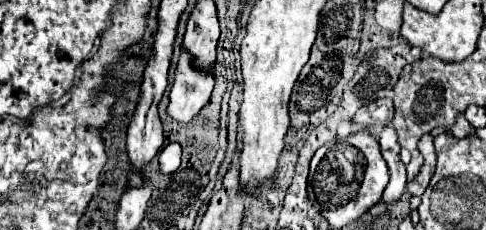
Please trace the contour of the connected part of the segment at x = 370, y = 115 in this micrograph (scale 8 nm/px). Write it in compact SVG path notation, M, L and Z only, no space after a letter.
M383 98L383 100L375 100L363 108L357 110L357 114L353 116L353 122L355 124L361 124L361 126L367 126L369 130L383 130L387 124L391 124L393 120L393 100L391 98Z

